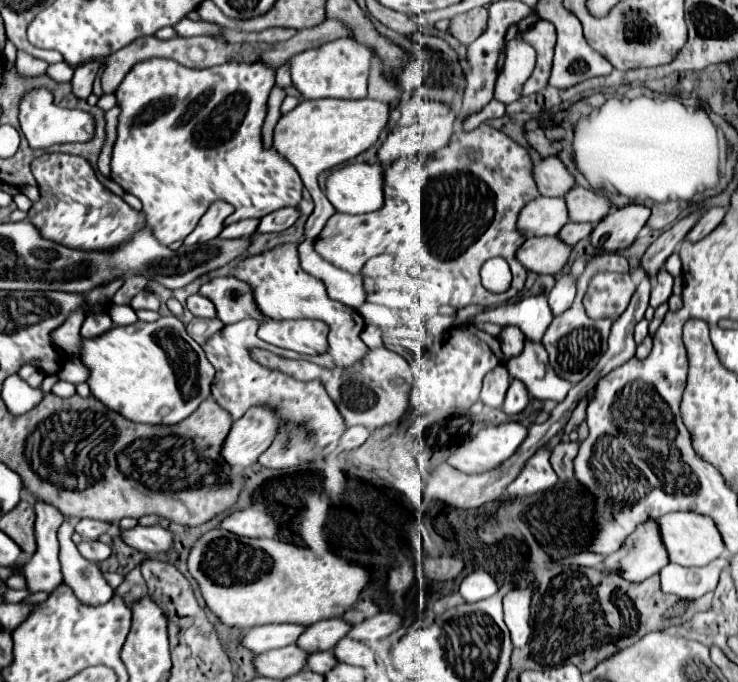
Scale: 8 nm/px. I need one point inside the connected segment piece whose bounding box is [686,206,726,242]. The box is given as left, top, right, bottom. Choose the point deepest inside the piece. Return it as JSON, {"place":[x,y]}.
{"place":[711,219]}

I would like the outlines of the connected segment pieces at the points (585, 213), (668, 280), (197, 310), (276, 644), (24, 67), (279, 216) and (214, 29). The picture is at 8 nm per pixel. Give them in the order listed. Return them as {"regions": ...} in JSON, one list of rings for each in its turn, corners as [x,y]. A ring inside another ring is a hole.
{"regions":[[[[582,186],[570,188],[570,192],[564,196],[564,202],[572,222],[598,224],[610,210],[610,200],[606,196]]],[[[660,270],[654,278],[652,292],[650,292],[650,306],[658,308],[662,302],[666,302],[672,296],[672,274],[668,270]]],[[[192,294],[186,300],[186,308],[198,316],[198,318],[216,318],[216,310],[212,308],[212,302],[200,294]]],[[[264,624],[246,630],[240,638],[240,644],[250,652],[260,654],[268,648],[282,648],[294,644],[300,632],[304,632],[304,626],[298,624]]],[[[18,50],[16,68],[18,68],[20,74],[24,74],[24,76],[41,76],[46,73],[48,66],[47,62]]],[[[280,208],[276,212],[270,212],[268,216],[264,216],[260,220],[258,232],[284,232],[290,226],[294,226],[294,222],[300,218],[300,210],[298,208]]],[[[188,18],[174,24],[178,36],[215,36],[222,34],[222,28],[210,22],[192,22]]]]}

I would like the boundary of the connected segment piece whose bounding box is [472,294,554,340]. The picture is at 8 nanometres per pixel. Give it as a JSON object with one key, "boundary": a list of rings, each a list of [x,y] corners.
{"boundary":[[[540,294],[540,296],[530,296],[518,304],[490,308],[490,310],[474,316],[472,320],[492,322],[492,324],[500,324],[500,326],[514,324],[526,334],[526,338],[540,340],[544,336],[548,324],[552,322],[552,318],[554,316],[548,306],[548,296]]]}

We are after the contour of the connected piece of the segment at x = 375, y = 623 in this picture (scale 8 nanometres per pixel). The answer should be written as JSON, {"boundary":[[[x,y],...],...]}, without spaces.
{"boundary":[[[380,612],[372,618],[366,618],[358,624],[352,626],[352,630],[348,632],[350,638],[354,640],[362,640],[362,642],[376,642],[384,636],[390,636],[394,630],[398,630],[402,624],[402,618],[392,614],[392,612]]]}

